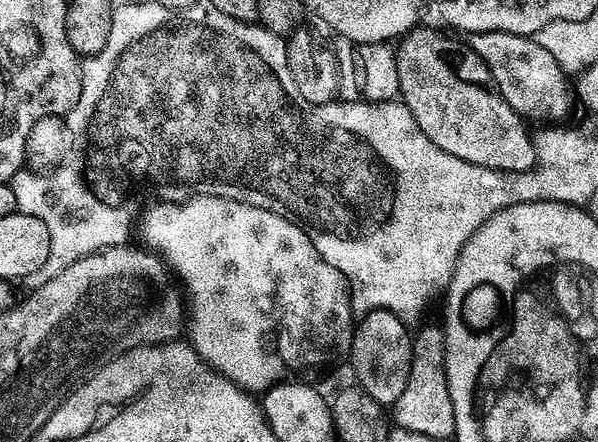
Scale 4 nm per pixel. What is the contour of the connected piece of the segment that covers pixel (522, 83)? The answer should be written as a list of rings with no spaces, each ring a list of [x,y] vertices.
[[[471,33],[468,37],[470,48],[484,59],[500,95],[524,119],[531,122],[542,121],[545,117],[562,117],[570,109],[572,89],[566,86],[567,74],[552,59],[552,54],[544,51],[533,37],[521,37],[515,33]]]

